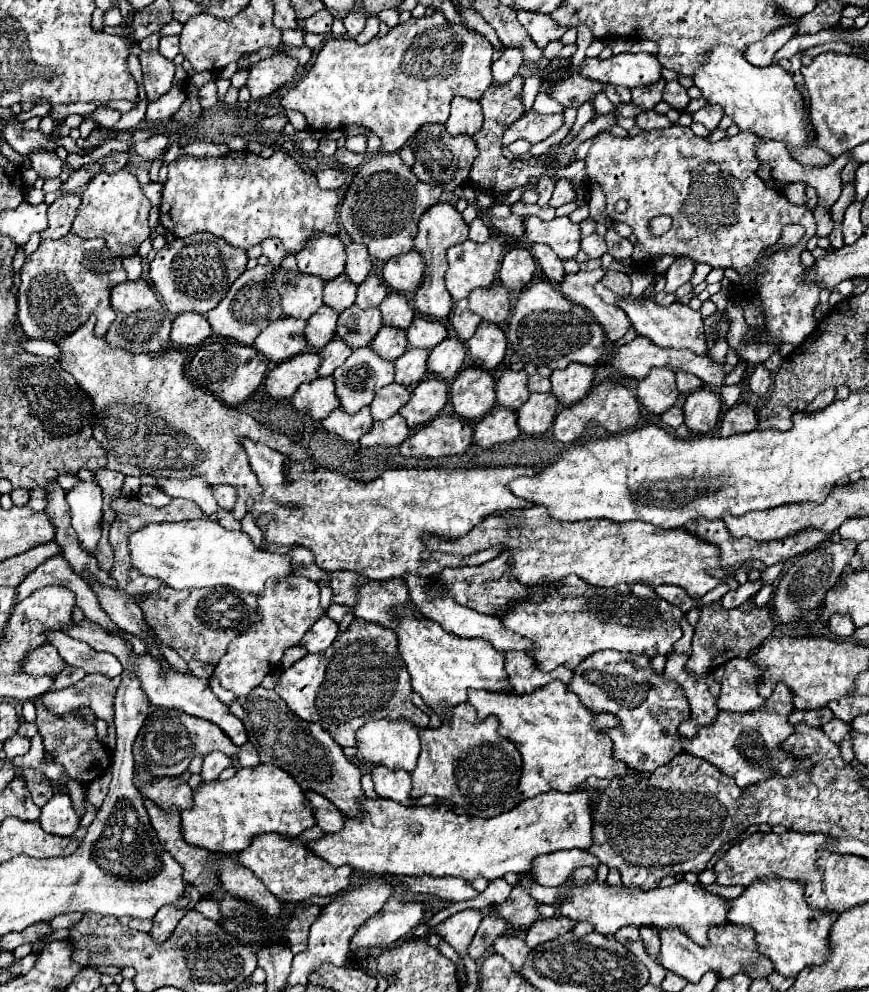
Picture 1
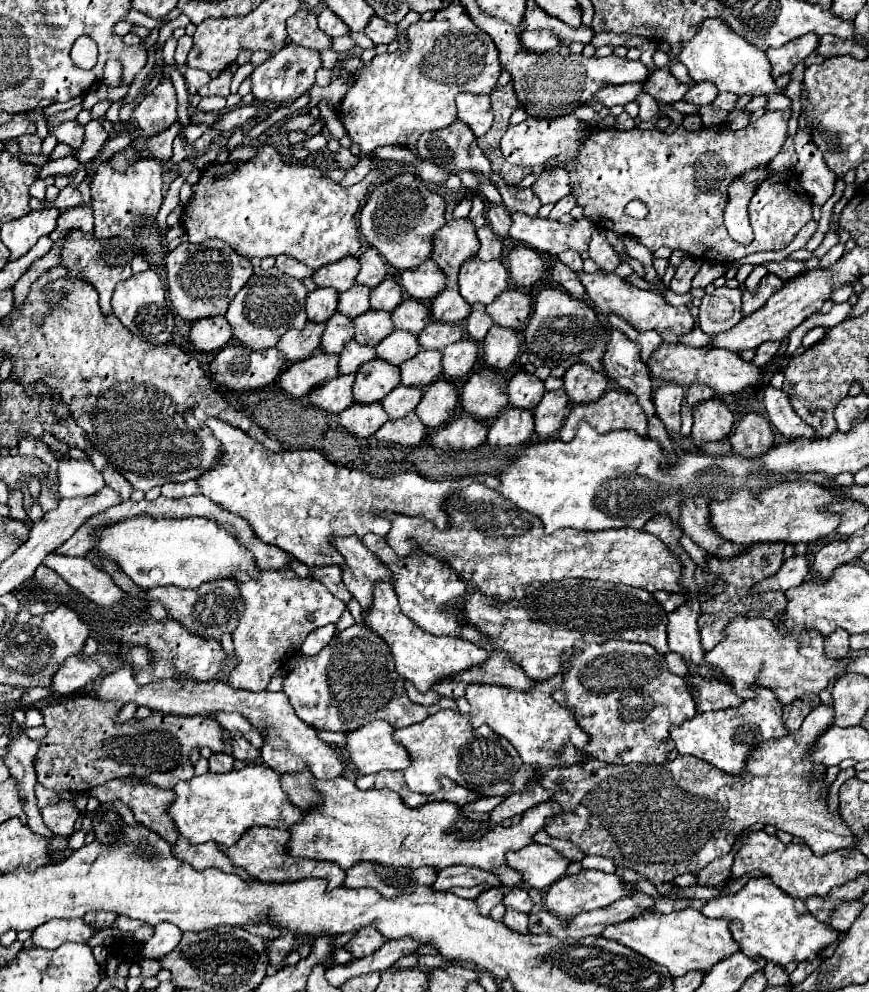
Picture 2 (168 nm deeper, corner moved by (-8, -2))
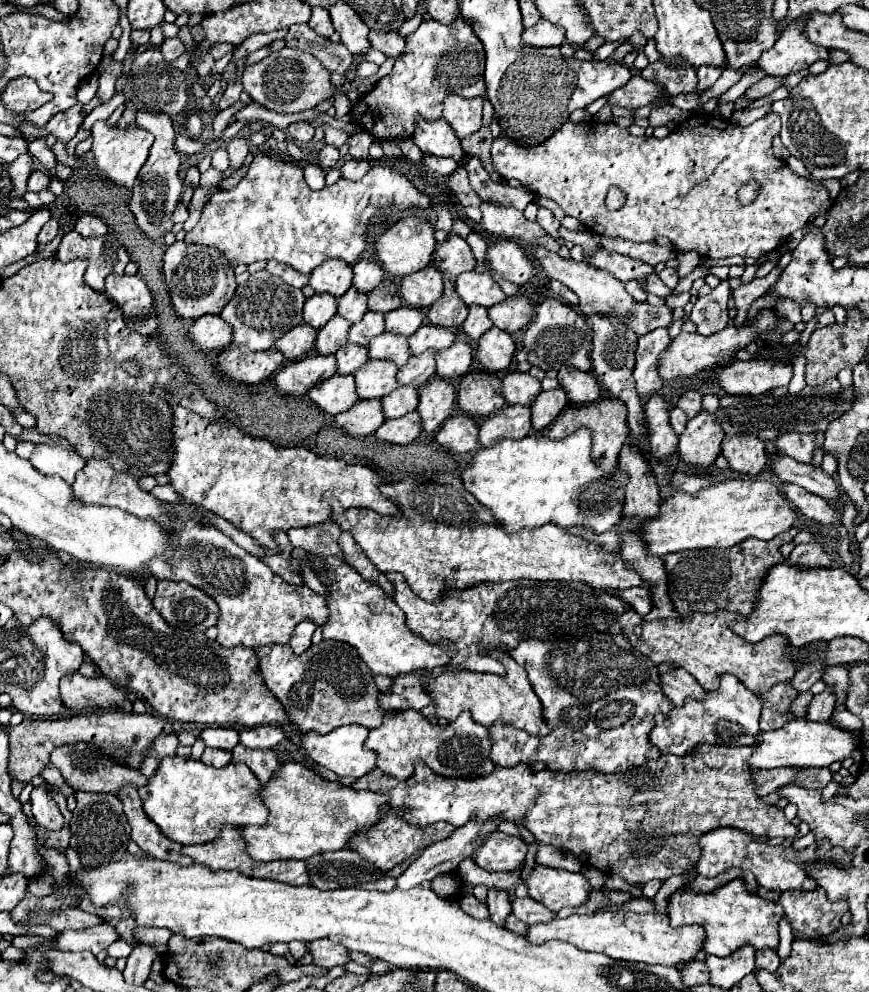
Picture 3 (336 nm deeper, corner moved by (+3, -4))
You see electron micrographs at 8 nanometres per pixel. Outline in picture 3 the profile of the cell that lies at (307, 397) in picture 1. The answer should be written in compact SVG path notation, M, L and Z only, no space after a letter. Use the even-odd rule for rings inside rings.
M334 374L328 380L316 384L308 392L308 396L324 412L328 412L328 414L340 414L340 412L348 410L356 402L356 398L358 398L356 386L354 386L354 376Z

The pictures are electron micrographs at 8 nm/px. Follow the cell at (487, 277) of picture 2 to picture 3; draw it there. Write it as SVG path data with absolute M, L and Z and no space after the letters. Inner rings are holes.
M478 272L460 274L456 278L456 292L466 304L480 304L486 308L506 298L506 294L488 274L478 274Z

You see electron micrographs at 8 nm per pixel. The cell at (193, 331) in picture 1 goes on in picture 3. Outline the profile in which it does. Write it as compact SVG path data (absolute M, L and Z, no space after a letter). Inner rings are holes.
M202 316L192 322L190 336L202 350L222 350L232 342L232 328L220 316Z

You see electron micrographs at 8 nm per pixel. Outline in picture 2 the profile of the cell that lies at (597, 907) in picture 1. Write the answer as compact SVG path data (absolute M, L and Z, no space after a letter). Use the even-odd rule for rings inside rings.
M581 870L575 876L563 876L559 878L559 882L553 882L545 894L545 906L549 908L549 912L553 912L559 918L573 918L581 912L605 908L611 902L631 894L635 894L635 890L631 886L625 886L621 878L615 874L605 874L599 870Z

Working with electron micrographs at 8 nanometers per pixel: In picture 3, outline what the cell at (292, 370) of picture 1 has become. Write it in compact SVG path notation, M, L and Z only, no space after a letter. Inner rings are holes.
M306 356L302 360L294 360L286 364L276 376L276 388L284 394L302 396L322 380L336 374L334 356Z

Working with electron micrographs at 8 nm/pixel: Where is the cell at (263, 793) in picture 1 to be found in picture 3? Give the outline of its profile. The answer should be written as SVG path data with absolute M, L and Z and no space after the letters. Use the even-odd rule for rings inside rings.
M162 758L148 786L138 794L144 802L144 812L150 820L174 842L204 844L216 840L222 826L264 826L268 808L260 796L262 784L246 764L228 764L224 768L206 766L192 758Z

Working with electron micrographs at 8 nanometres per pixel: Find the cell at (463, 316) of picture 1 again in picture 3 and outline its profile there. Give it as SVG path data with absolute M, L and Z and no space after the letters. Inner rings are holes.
M470 304L468 306L468 318L464 320L462 324L462 330L472 338L472 340L478 340L484 332L488 332L494 324L492 320L488 318L488 312L484 306L478 306L478 304Z

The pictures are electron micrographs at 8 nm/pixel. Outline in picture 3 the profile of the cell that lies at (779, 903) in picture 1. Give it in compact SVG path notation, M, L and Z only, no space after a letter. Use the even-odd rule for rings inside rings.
M736 878L716 892L690 892L684 886L678 888L670 896L668 904L670 924L684 926L684 924L700 924L706 928L706 942L704 952L716 956L728 956L738 948L750 944L756 950L776 950L778 948L778 922L784 918L784 908L780 902L772 902L758 894L748 892L744 880Z

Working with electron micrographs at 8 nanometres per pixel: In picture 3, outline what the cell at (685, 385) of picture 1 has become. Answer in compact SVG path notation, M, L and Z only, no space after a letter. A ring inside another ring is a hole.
M688 390L680 396L680 400L676 402L676 406L680 410L684 410L684 414L688 418L694 418L700 410L702 410L702 394L700 392L694 392L694 390Z

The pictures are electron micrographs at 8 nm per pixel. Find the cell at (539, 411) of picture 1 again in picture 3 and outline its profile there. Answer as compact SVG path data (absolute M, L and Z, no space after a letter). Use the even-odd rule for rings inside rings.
M562 388L540 392L538 398L532 404L532 428L536 432L544 430L546 426L550 426L556 420L556 416L566 406L568 406L568 398L566 398L566 394L564 394Z

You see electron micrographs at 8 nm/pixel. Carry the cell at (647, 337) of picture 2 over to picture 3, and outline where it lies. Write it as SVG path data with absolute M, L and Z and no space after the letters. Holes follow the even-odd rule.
M666 328L652 330L646 336L638 338L636 366L632 376L636 380L636 390L642 398L648 398L662 388L662 380L658 376L658 358L670 346L670 342L672 338L668 336Z

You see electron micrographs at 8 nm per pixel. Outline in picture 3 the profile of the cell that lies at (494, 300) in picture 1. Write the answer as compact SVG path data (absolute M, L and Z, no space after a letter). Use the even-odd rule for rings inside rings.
M508 296L500 304L488 308L488 316L492 318L494 326L504 332L518 332L522 330L534 316L532 306L526 296Z

